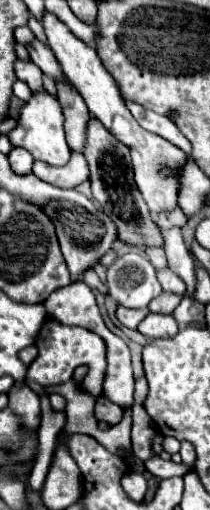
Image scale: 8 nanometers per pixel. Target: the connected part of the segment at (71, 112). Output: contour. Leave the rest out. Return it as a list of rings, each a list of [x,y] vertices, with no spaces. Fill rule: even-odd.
[[[68,81],[56,83],[56,97],[64,111],[64,129],[66,129],[68,145],[72,151],[82,151],[84,149],[84,125],[90,119],[88,107]]]

